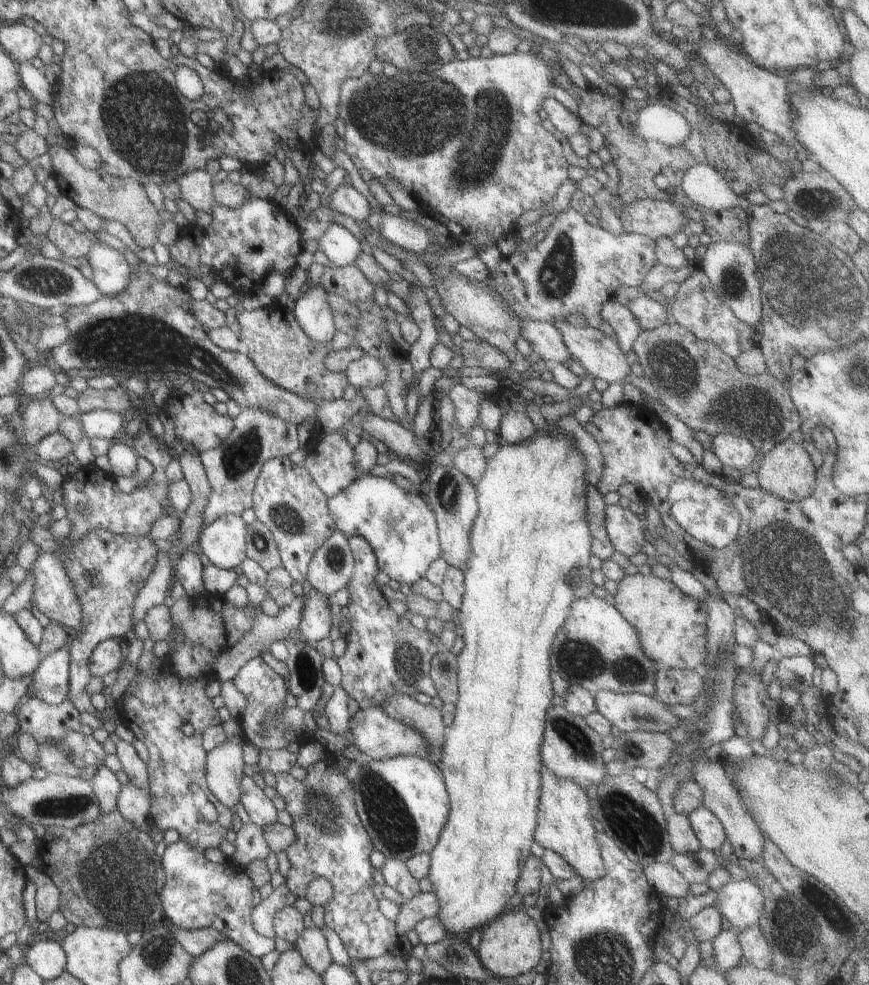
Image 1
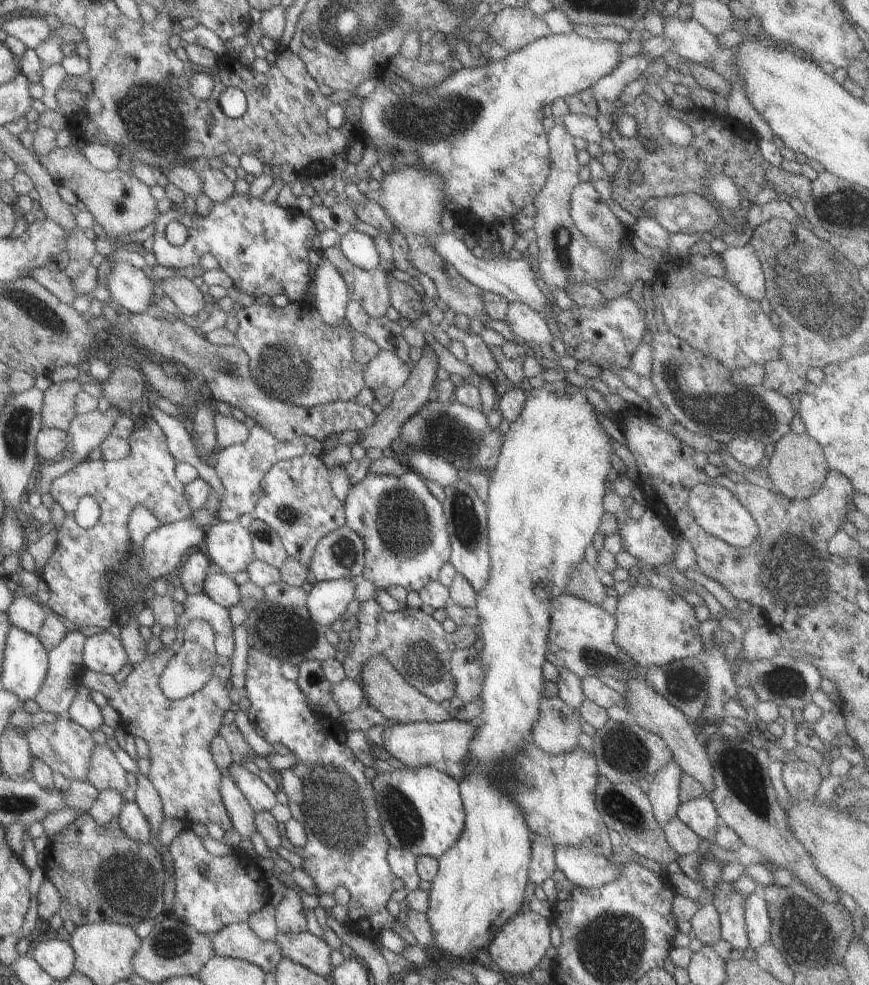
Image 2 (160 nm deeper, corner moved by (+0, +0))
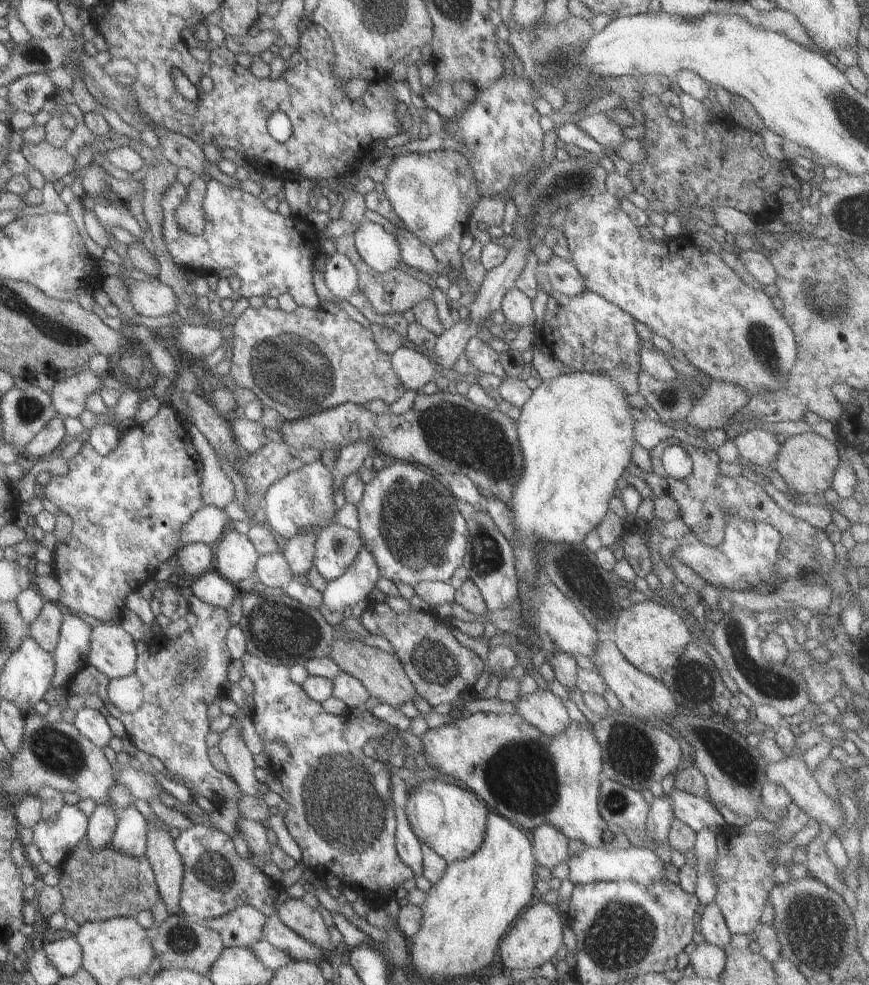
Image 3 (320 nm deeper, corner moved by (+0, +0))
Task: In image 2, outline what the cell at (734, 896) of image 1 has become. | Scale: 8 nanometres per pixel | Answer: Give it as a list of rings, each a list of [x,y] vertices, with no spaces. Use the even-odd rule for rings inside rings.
[[[751,892],[743,898],[743,928],[748,940],[748,948],[757,948],[769,940],[769,916],[764,898]]]

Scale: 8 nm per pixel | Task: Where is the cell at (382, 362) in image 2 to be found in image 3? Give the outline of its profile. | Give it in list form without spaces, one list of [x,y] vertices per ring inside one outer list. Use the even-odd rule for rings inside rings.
[[[405,347],[393,350],[389,364],[405,390],[419,391],[427,382],[435,381],[435,364],[415,350]]]

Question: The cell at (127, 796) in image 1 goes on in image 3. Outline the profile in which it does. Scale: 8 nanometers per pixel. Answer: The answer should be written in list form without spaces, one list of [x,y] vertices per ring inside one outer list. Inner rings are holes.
[[[130,804],[118,813],[117,823],[110,839],[111,848],[127,856],[144,856],[146,850],[145,820]]]

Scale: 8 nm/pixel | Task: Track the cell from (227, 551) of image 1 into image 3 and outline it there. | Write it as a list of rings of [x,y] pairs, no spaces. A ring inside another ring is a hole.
[[[228,527],[210,547],[213,551],[213,568],[233,586],[254,574],[259,555],[245,534]]]

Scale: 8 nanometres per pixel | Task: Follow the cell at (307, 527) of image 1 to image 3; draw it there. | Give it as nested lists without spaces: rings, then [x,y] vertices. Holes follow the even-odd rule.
[[[318,459],[299,466],[293,472],[287,472],[285,476],[267,486],[260,501],[260,508],[263,509],[265,523],[270,526],[271,532],[279,534],[284,540],[311,530],[321,532],[325,526],[336,521],[337,509],[333,502],[330,468]]]

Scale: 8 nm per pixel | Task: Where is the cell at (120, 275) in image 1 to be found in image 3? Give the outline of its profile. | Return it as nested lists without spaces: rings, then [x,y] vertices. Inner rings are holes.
[[[155,278],[149,280],[132,280],[127,289],[127,295],[133,312],[144,317],[159,317],[175,312],[176,295],[171,288],[158,282]]]

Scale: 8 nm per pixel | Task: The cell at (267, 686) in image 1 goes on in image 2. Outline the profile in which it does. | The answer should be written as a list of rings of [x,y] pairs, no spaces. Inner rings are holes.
[[[249,649],[246,654],[246,668],[243,678],[243,693],[248,700],[246,711],[247,720],[253,724],[255,732],[269,744],[281,744],[292,750],[297,758],[295,764],[280,773],[281,790],[287,797],[291,819],[297,821],[305,832],[303,846],[293,846],[287,842],[287,838],[281,838],[281,847],[290,853],[298,855],[301,861],[302,871],[308,875],[315,885],[315,895],[332,894],[336,885],[347,890],[349,902],[345,904],[347,909],[347,922],[342,924],[349,934],[362,937],[369,936],[372,940],[377,934],[385,930],[391,930],[394,918],[386,910],[389,895],[393,892],[391,882],[395,876],[391,874],[386,862],[386,853],[389,844],[383,836],[377,810],[373,804],[373,788],[371,782],[363,774],[363,764],[353,756],[346,744],[335,740],[335,726],[332,720],[312,711],[307,704],[305,696],[297,688],[297,684],[291,680],[283,679],[279,672],[279,661],[273,656],[263,654],[261,650]]]

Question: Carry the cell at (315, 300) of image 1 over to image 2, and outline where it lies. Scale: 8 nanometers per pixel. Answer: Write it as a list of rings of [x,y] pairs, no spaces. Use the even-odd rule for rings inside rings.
[[[322,260],[310,281],[313,282],[315,298],[311,303],[313,310],[319,314],[321,322],[327,326],[337,326],[344,322],[345,306],[348,304],[347,288],[337,276],[335,266],[329,266]]]

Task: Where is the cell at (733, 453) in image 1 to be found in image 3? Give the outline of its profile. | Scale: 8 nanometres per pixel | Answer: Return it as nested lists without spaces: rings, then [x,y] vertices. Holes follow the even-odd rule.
[[[750,429],[731,438],[738,456],[752,465],[768,467],[775,460],[781,444],[769,432],[762,429]]]

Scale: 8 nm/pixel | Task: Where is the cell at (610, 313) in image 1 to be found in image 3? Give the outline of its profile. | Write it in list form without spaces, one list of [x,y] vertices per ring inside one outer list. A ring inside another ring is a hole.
[[[552,255],[544,265],[540,266],[540,269],[549,279],[552,290],[563,296],[577,296],[585,290],[583,278],[569,260]]]

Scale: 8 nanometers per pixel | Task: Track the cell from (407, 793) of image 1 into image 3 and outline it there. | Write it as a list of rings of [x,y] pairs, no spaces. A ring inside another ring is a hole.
[[[430,778],[414,782],[405,795],[403,812],[411,834],[445,863],[469,858],[481,846],[487,809],[468,789],[456,782]]]

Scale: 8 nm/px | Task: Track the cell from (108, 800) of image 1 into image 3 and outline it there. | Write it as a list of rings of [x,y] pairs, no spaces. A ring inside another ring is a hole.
[[[95,804],[93,812],[87,818],[85,840],[89,848],[97,851],[103,846],[110,844],[113,835],[118,814],[111,806],[107,804]]]

